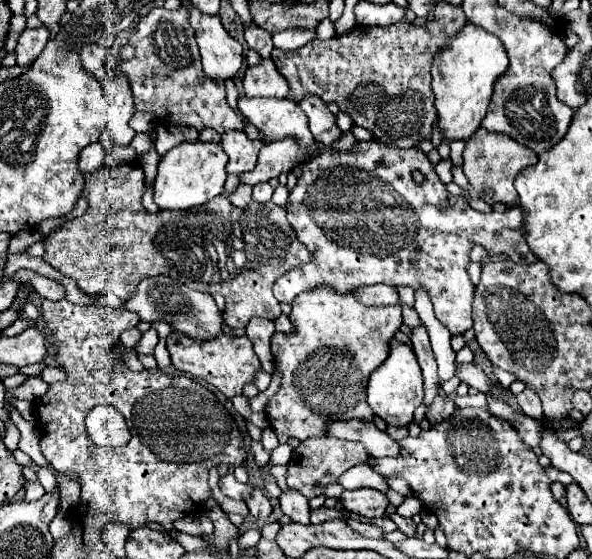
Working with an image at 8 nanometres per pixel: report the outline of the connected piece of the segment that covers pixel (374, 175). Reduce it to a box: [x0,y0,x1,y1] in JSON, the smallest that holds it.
[273,141,537,335]

